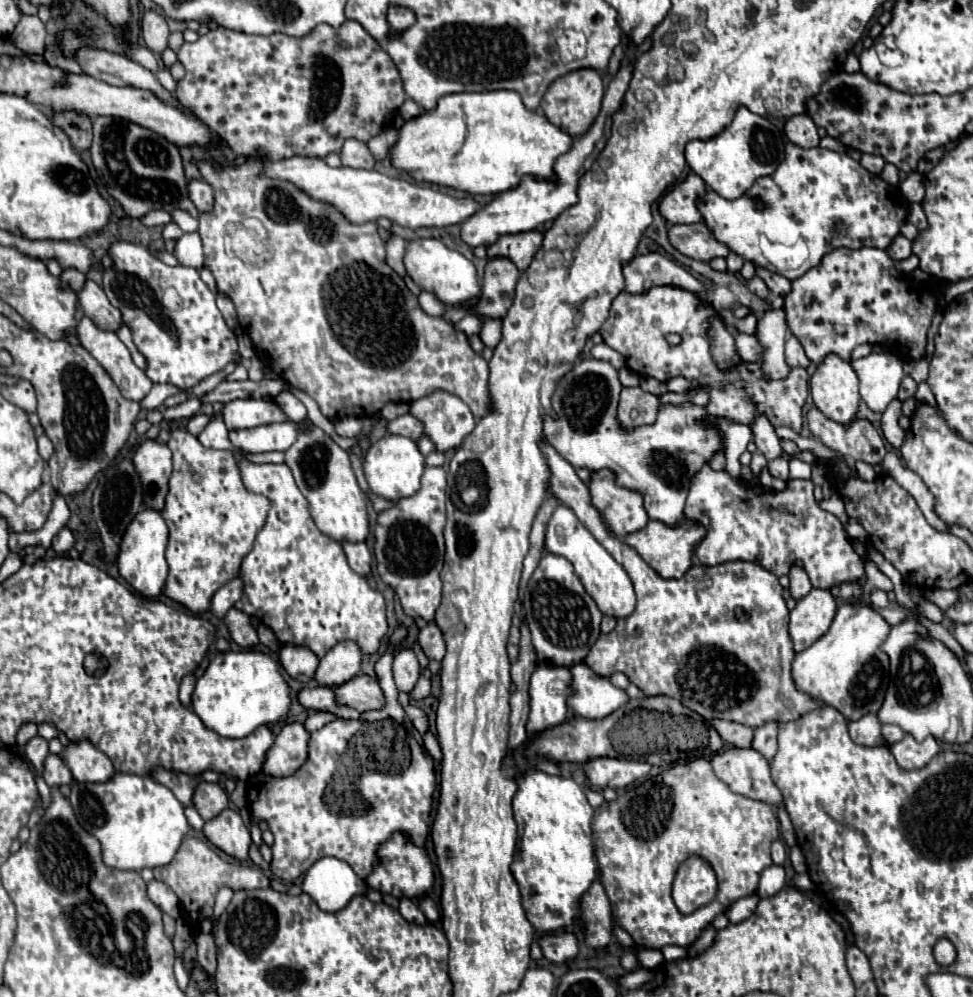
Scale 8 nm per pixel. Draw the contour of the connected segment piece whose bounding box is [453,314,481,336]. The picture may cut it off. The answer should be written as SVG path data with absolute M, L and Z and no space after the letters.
M465 316L463 320L459 320L457 324L453 324L455 326L455 330L461 330L463 334L467 334L467 336L471 336L471 334L477 334L479 332L479 328L481 328L481 322L475 318L475 316Z

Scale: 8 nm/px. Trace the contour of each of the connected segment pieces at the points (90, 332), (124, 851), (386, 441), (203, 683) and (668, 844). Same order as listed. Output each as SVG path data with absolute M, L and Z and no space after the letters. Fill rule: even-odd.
M83 318L81 324L77 326L77 338L81 342L81 346L109 372L109 376L113 378L115 386L121 390L121 394L129 400L135 400L135 402L141 402L153 388L153 382L149 382L147 374L137 368L131 360L131 354L127 352L125 344L119 340L119 336L115 332L107 332L107 330L99 330L89 318Z
M115 772L109 782L73 782L69 802L79 824L103 846L103 860L117 870L165 866L177 854L191 826L173 792L147 776Z
M383 436L377 440L363 458L363 472L369 484L369 490L387 500L409 498L419 490L419 478L425 470L423 454L417 450L415 440L405 436Z
M257 650L219 652L205 674L195 682L191 708L201 722L223 738L245 738L263 724L277 722L291 706L289 686L273 658Z
M695 757L689 760L689 764L677 764L669 770L661 772L659 776L639 784L631 786L623 792L619 792L615 802L605 802L603 808L595 814L593 820L593 838L595 838L595 856L597 856L597 868L601 884L611 900L613 906L613 918L617 924L627 930L635 944L643 948L663 948L667 944L673 946L691 946L697 936L713 922L713 918L721 912L725 912L733 902L739 898L745 898L749 894L755 894L759 886L761 872L773 864L769 846L773 840L779 838L779 820L773 812L773 808L765 802L745 798L741 794L735 794L725 786L715 774L705 758ZM699 856L711 864L711 868L717 874L717 896L713 902L701 906L687 918L677 912L673 898L671 898L671 886L675 880L675 874L679 866L689 858Z

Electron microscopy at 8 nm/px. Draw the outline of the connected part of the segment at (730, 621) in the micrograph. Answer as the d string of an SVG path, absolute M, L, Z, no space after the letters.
M541 442L541 452L549 466L549 496L557 498L559 504L569 506L587 530L613 554L613 558L627 570L633 580L637 594L637 608L631 616L619 618L617 626L609 634L601 634L595 646L585 656L585 664L603 678L623 672L631 684L635 684L647 696L667 694L677 698L689 710L701 714L705 720L735 720L751 728L763 726L765 722L789 722L821 706L819 700L799 692L791 680L791 660L795 656L793 644L787 632L789 610L781 596L783 588L775 574L753 562L725 562L717 566L691 566L683 578L665 580L643 558L629 548L623 540L611 536L603 524L599 512L591 506L589 490L573 470L573 466L557 454L557 450Z

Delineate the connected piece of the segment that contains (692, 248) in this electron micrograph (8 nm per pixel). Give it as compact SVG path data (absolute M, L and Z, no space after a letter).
M703 222L697 224L673 224L669 226L669 242L685 256L709 262L709 258L727 256L729 248L717 242Z

